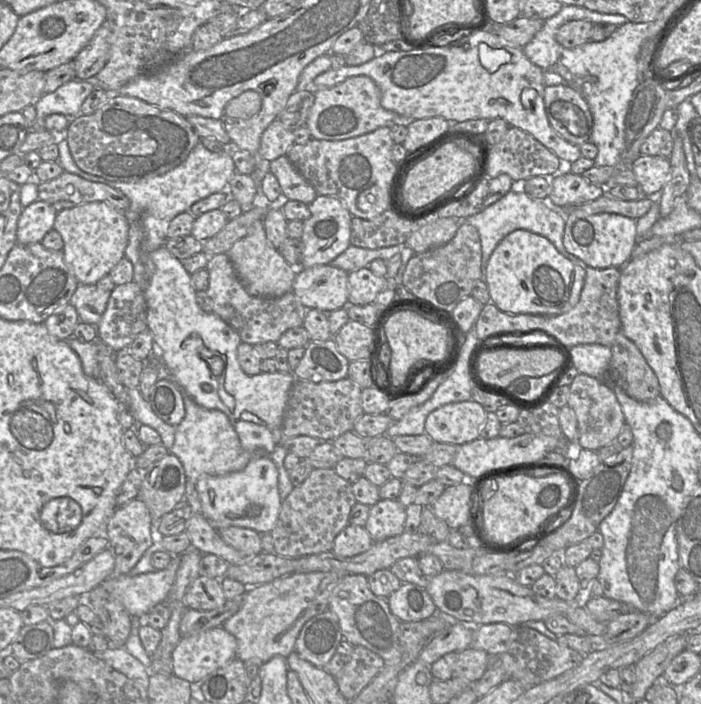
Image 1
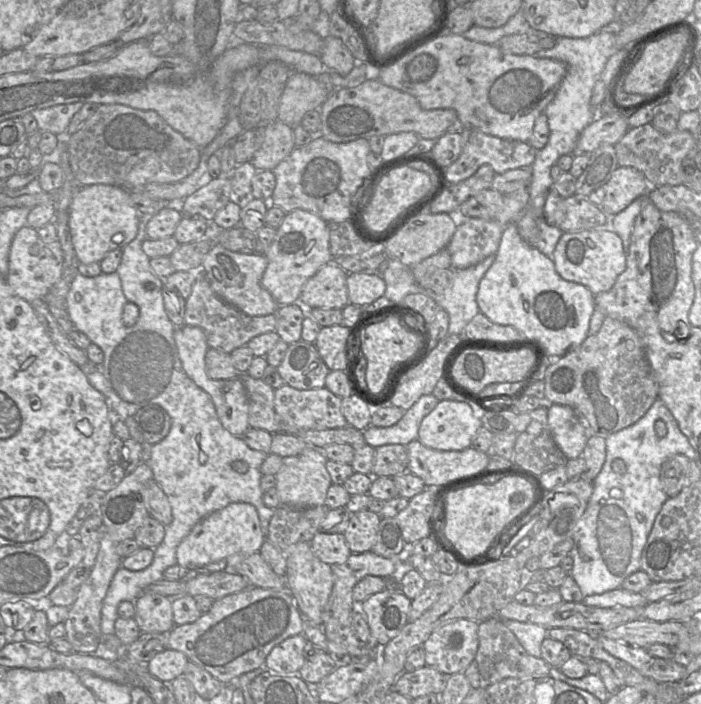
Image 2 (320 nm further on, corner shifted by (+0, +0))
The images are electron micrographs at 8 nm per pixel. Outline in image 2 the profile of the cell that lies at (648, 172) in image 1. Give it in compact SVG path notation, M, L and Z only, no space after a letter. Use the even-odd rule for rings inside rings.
M618 166L603 187L605 198L601 208L608 216L615 216L650 189L641 172L626 166Z

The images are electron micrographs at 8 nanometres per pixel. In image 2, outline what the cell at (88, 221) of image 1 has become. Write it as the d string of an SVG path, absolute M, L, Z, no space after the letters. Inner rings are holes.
M107 184L79 187L69 208L69 229L79 262L86 265L99 263L107 253L123 249L136 237L139 218L130 191Z

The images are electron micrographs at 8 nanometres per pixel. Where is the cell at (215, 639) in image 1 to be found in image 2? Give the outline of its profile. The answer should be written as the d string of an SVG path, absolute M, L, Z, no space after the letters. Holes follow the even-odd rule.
M165 649L156 654L146 666L151 675L170 684L175 678L183 676L188 662L189 659L183 652Z

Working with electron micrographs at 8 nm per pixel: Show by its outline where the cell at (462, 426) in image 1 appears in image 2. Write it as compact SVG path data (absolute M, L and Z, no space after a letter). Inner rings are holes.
M442 400L423 419L417 440L434 450L464 450L472 446L481 426L481 419L475 417L469 404Z

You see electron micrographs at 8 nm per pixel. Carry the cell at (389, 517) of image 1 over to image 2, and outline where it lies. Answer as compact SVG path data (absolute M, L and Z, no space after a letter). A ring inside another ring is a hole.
M362 510L352 514L348 527L344 532L352 553L371 551L381 519L379 514L369 510Z

